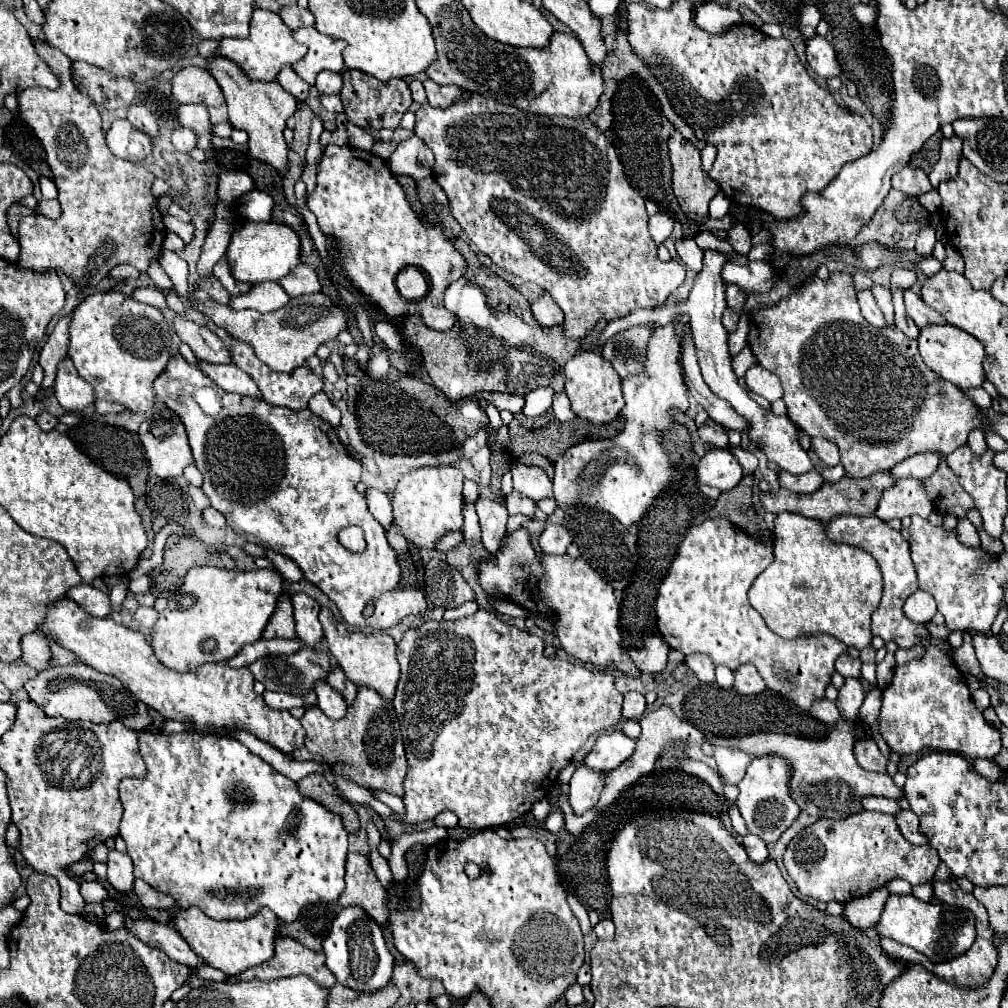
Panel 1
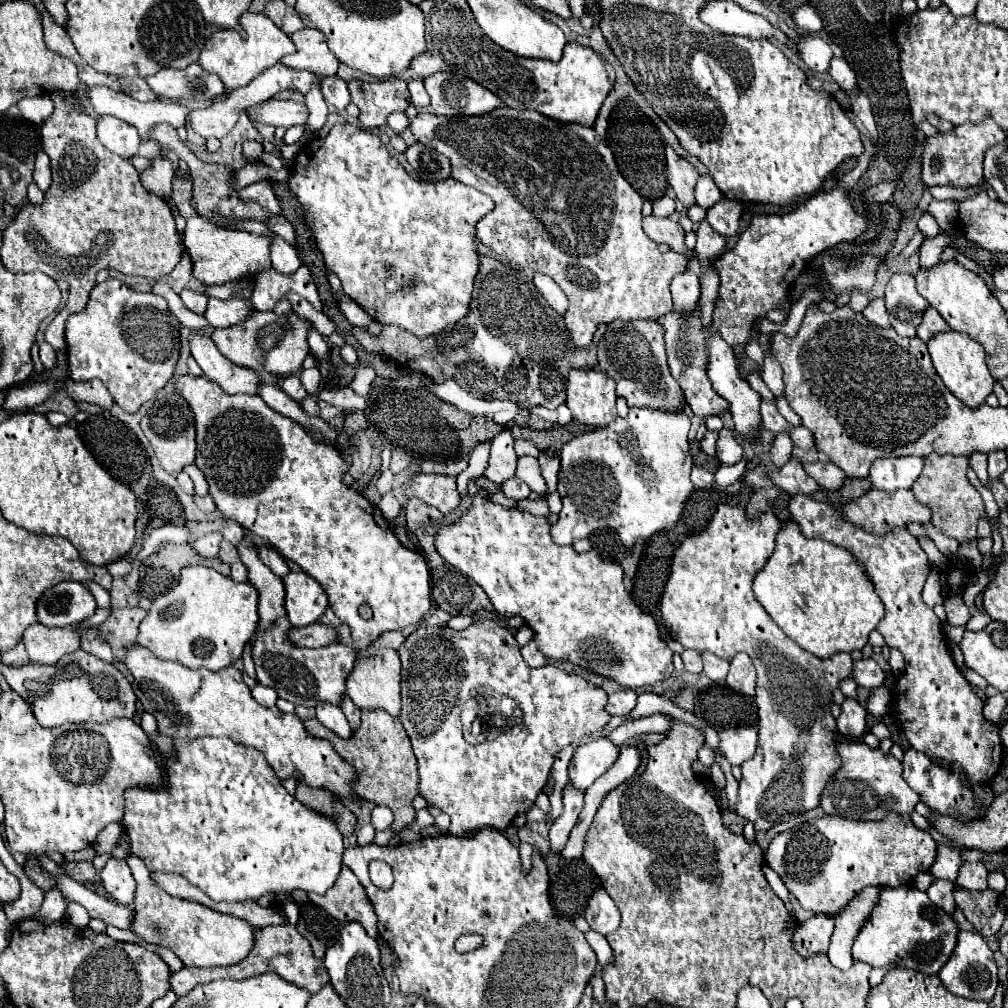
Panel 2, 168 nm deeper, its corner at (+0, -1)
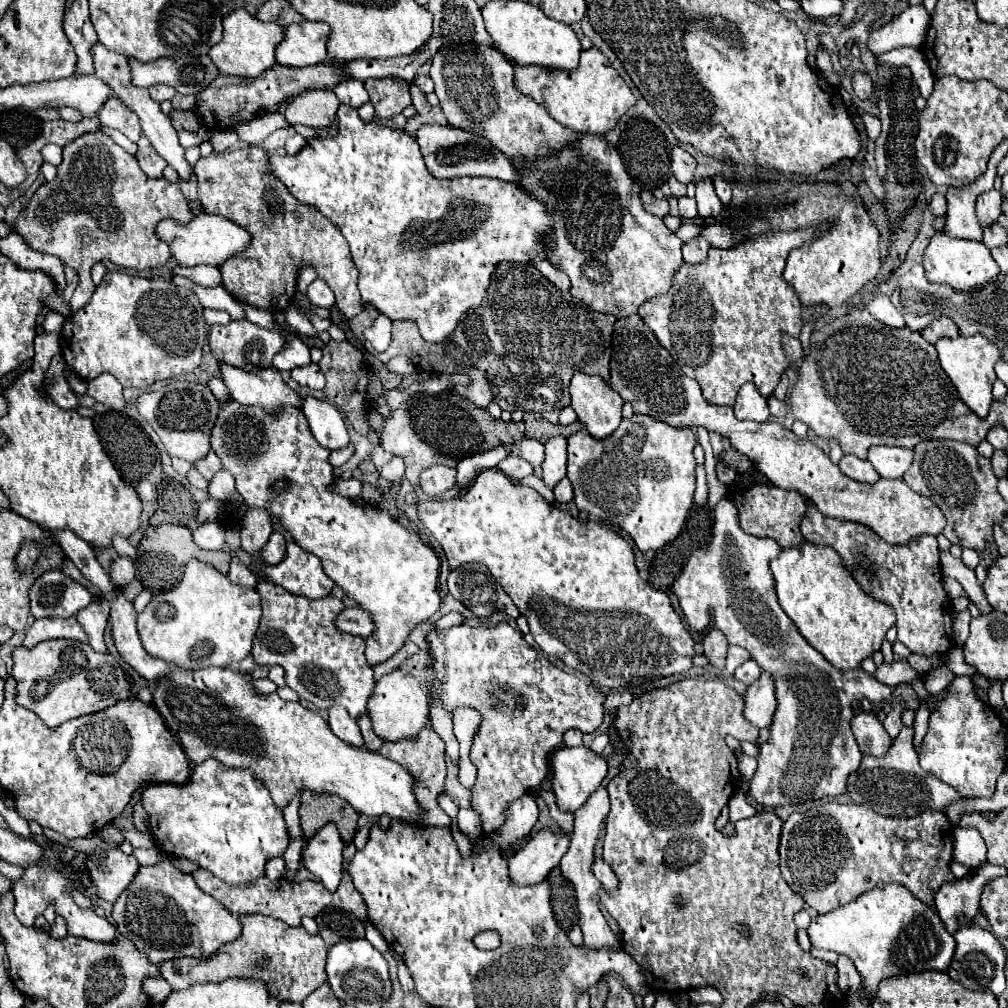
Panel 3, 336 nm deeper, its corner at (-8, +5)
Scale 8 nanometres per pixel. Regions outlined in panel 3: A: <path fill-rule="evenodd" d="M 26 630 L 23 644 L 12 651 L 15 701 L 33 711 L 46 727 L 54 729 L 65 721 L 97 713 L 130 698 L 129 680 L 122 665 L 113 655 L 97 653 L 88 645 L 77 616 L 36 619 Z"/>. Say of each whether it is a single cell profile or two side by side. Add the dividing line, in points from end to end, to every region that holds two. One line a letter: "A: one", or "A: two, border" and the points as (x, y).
A: two, border (87, 643), (75, 639), (60, 638), (41, 640), (31, 648), (22, 645)

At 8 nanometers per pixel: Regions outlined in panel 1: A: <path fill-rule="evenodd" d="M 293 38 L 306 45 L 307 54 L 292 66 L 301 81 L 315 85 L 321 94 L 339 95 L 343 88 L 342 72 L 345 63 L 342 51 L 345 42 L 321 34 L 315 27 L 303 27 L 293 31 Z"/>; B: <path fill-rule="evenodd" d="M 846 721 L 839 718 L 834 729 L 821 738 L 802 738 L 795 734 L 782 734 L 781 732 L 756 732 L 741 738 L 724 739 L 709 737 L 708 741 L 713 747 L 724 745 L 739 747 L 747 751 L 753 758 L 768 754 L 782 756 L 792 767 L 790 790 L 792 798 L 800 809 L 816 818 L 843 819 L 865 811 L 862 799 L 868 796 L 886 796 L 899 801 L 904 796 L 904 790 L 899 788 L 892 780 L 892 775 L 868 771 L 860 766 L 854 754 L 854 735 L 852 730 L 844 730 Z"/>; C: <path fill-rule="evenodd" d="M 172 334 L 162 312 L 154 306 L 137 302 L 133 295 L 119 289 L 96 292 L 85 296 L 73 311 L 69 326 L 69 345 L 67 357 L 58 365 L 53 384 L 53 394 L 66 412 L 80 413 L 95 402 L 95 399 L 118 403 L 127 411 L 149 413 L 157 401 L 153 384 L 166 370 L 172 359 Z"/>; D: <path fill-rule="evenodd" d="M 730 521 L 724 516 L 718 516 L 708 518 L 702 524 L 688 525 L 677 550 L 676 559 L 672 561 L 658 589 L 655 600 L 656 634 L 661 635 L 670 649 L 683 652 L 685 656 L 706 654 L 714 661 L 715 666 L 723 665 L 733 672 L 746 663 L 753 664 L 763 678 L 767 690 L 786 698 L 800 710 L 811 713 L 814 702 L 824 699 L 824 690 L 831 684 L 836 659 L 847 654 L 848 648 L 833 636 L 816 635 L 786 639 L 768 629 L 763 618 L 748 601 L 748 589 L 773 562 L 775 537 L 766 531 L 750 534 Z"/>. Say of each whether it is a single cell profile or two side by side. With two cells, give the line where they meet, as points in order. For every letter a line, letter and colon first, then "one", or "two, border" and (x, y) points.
A: two, border (338, 73), (325, 69), (315, 78), (315, 84)
B: one
C: two, border (67, 357), (70, 358), (77, 373), (93, 387), (95, 398)
D: one

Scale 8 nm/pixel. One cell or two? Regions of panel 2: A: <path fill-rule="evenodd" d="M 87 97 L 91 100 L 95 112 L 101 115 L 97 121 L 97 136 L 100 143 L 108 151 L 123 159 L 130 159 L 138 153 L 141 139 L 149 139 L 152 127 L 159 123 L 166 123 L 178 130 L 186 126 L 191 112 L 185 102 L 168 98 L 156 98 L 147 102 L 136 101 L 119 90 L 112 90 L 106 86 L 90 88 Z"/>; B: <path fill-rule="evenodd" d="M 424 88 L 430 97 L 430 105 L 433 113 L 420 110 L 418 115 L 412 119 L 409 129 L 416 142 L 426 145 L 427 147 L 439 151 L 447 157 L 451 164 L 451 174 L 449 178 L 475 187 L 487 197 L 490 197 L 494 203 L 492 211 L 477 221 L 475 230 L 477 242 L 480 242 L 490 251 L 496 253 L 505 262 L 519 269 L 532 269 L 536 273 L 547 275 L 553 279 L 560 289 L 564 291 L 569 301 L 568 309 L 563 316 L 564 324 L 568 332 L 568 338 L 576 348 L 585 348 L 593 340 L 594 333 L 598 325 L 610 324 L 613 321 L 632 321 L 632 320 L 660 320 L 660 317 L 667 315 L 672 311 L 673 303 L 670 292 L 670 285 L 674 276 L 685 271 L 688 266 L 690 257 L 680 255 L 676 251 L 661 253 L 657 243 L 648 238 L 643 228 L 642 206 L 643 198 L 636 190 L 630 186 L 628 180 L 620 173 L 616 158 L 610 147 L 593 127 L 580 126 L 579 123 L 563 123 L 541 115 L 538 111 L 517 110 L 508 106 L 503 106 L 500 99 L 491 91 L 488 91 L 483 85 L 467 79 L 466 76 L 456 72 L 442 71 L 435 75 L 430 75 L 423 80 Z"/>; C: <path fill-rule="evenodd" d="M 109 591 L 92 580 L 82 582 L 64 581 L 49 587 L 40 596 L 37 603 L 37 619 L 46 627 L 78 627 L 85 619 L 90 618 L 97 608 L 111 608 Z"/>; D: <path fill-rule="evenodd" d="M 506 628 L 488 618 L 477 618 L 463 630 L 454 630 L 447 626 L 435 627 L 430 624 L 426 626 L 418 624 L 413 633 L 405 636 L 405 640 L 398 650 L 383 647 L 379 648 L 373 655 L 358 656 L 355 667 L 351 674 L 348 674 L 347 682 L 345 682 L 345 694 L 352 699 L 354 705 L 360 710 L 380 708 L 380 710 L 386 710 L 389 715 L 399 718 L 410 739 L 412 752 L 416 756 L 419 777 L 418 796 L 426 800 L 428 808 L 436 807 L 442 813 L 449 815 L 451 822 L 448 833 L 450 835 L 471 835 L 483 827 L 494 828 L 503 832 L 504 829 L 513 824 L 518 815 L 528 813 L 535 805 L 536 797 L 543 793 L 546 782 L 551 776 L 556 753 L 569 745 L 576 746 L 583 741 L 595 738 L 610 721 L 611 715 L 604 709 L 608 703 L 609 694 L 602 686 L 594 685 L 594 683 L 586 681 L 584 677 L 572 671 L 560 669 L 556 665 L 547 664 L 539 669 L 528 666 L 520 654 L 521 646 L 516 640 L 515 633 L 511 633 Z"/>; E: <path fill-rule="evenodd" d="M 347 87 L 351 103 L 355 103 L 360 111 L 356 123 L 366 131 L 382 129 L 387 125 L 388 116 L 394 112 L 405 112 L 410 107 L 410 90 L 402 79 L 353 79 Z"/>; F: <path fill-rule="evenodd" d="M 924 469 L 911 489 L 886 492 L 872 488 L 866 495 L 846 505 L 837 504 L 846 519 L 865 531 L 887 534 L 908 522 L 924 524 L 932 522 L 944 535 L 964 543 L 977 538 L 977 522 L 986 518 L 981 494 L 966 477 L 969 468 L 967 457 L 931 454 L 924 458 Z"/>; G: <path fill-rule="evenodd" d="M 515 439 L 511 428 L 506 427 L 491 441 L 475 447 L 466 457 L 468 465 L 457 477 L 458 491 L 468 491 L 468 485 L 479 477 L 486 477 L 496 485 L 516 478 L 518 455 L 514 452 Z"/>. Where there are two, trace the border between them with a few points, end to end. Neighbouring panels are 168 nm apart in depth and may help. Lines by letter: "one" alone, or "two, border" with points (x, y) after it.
A: two, border (101, 116), (110, 114), (121, 118), (131, 124), (141, 138)
B: two, border (502, 105), (489, 113), (475, 114), (468, 117), (444, 117), (432, 114)
C: two, border (85, 583), (85, 586), (95, 599), (97, 607)
D: two, border (397, 650), (400, 659), (399, 717)
E: one
F: two, border (911, 489), (912, 493), (928, 508), (931, 521)
G: two, border (491, 441), (488, 463), (484, 471), (485, 476)

